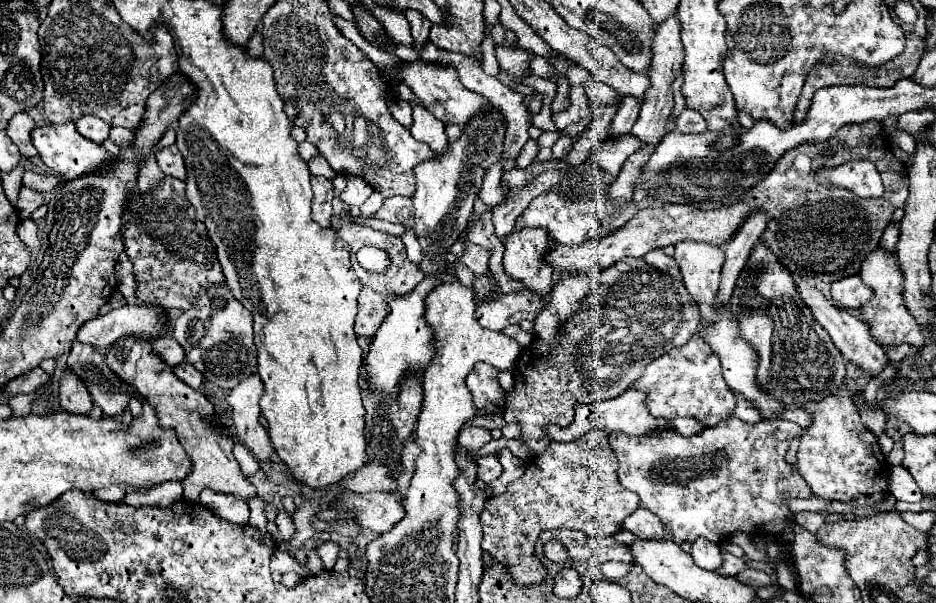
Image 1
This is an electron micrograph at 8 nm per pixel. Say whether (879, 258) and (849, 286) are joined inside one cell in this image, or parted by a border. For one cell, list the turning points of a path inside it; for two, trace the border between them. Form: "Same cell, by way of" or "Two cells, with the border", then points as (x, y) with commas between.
Two cells, with the border (858, 274), (861, 280), (873, 289), (872, 299), (861, 310)

